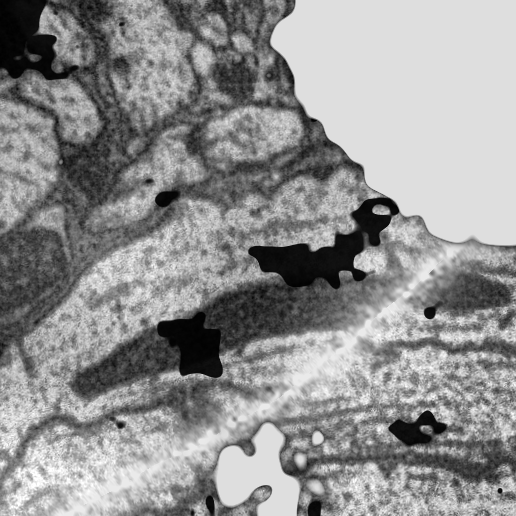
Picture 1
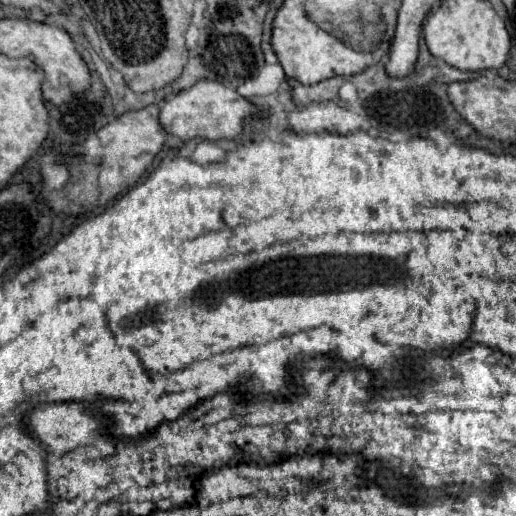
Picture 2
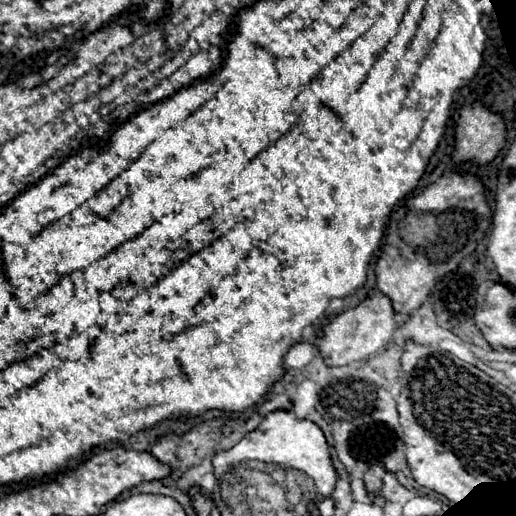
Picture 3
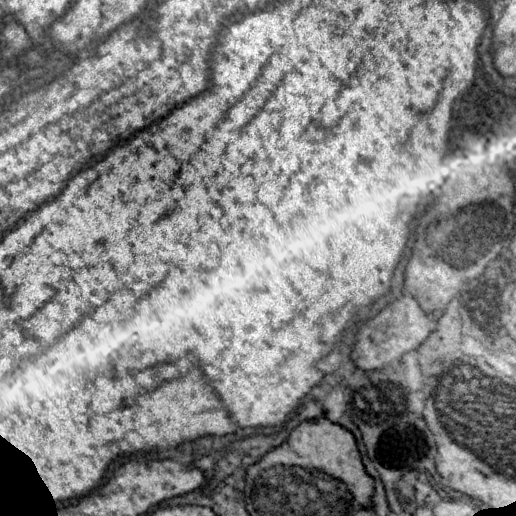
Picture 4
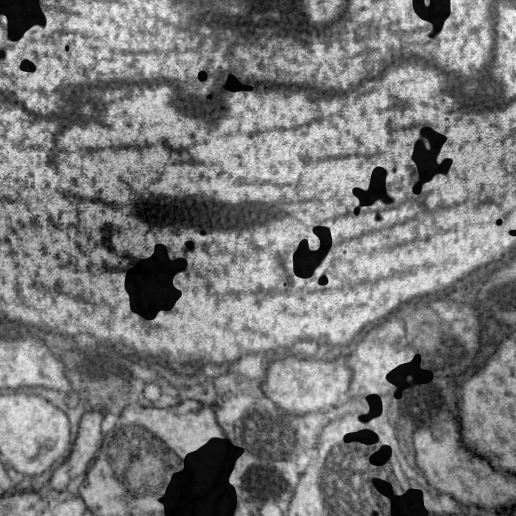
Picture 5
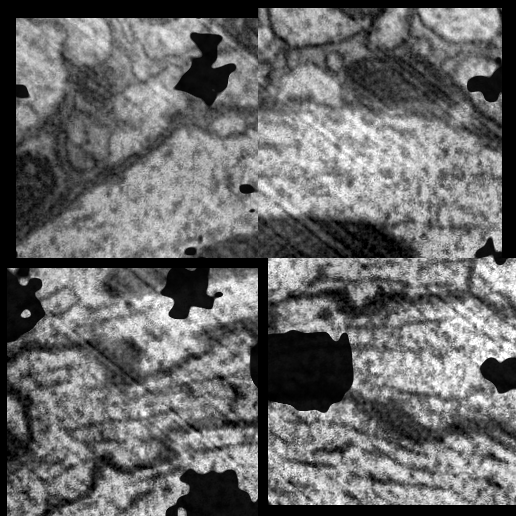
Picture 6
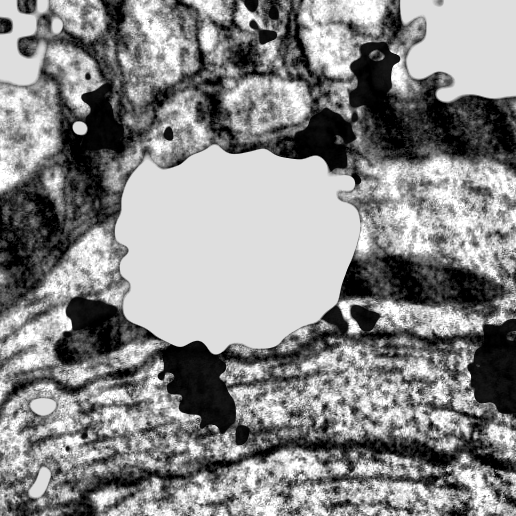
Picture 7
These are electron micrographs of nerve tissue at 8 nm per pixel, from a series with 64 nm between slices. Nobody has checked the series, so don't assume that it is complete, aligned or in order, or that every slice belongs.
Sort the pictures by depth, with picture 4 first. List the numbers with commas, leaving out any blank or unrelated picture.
4, 3, 5, 2, 6, 1, 7

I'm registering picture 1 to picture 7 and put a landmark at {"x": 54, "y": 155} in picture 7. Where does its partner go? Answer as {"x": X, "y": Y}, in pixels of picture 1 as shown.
{"x": 59, "y": 191}

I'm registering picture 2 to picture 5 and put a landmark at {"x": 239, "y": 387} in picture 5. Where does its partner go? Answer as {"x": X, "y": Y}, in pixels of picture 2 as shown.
{"x": 262, "y": 105}

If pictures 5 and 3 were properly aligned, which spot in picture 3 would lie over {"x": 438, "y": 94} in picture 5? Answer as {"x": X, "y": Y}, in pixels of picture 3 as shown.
{"x": 300, "y": 25}

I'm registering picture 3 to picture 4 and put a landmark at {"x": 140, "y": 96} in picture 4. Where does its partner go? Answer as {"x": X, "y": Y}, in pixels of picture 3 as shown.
{"x": 143, "y": 71}

